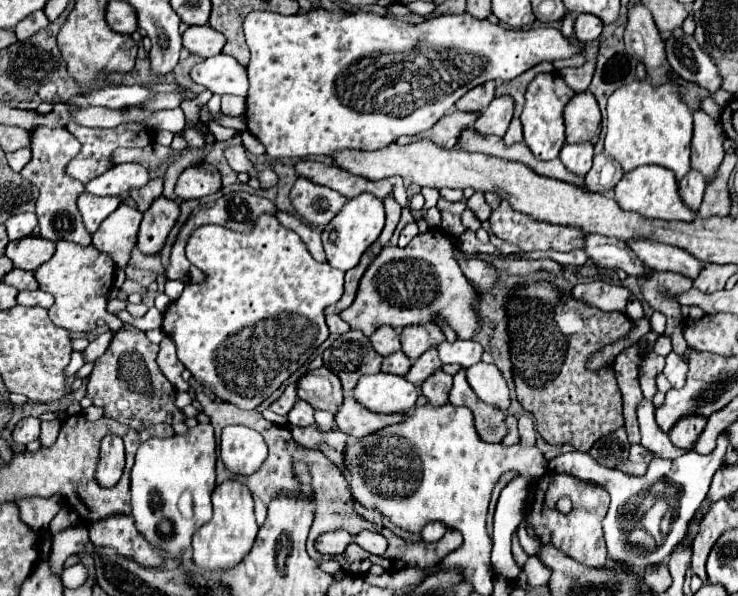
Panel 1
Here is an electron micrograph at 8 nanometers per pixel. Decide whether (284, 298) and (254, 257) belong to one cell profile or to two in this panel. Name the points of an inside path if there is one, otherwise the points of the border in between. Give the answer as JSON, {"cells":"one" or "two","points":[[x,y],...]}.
{"cells":"one","points":[[269,280]]}

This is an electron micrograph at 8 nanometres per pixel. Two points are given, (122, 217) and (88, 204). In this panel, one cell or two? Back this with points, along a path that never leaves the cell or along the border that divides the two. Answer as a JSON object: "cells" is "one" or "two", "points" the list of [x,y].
{"cells":"two","points":[[92,234],[98,231],[100,225],[114,211],[116,211],[116,209],[118,209],[118,207],[122,203]]}

